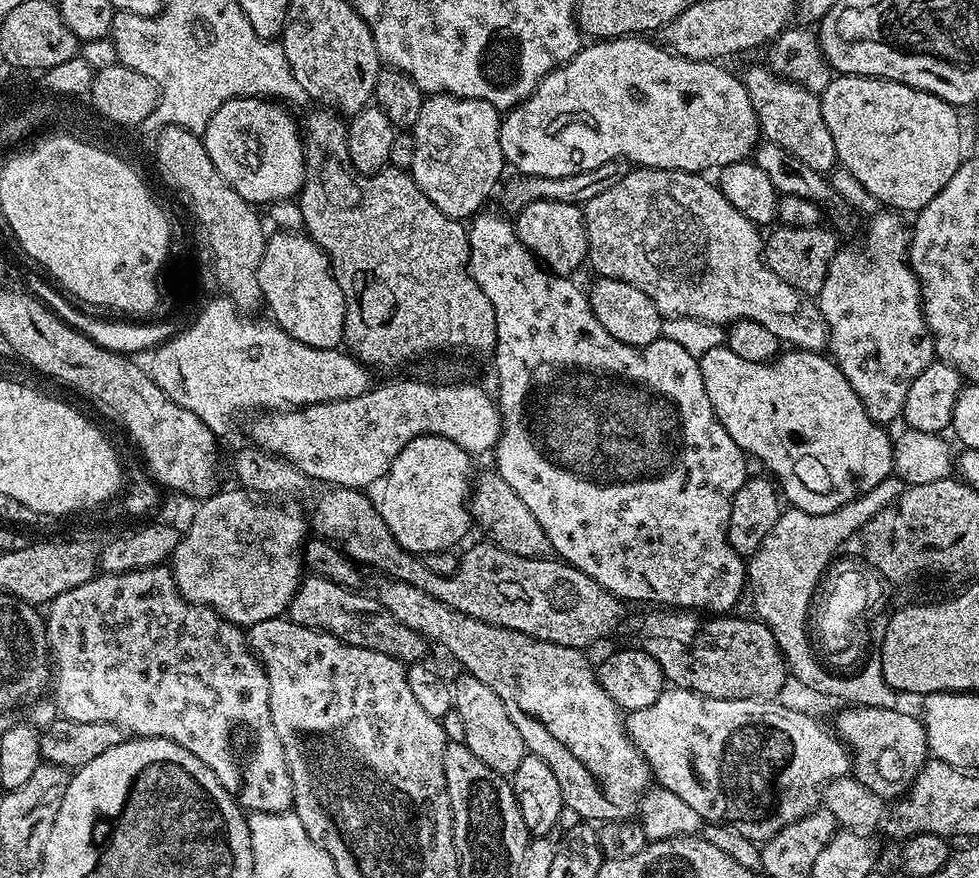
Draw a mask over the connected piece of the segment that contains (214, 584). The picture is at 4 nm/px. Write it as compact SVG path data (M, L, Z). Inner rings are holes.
M244 490L217 491L199 505L196 517L188 529L183 529L178 546L170 557L172 577L181 596L193 604L209 605L231 624L251 626L263 620L283 617L288 603L300 588L300 543L304 540L306 520L292 508L279 508L276 502L261 502Z

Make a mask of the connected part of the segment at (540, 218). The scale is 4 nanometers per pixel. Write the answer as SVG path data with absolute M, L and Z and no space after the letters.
M532 200L515 213L516 237L549 272L571 277L588 259L588 235L581 205L553 200Z

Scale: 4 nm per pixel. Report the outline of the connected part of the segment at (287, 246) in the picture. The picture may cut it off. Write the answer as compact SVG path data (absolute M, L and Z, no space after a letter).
M276 230L264 241L262 262L258 266L258 286L265 305L272 307L271 319L283 332L311 348L340 348L344 338L344 295L332 277L328 255L306 234Z

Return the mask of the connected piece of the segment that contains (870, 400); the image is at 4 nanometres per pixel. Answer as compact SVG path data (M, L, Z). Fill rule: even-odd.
M881 210L871 217L872 220L868 224L868 229L864 232L860 244L852 244L849 248L841 247L834 254L834 258L830 262L830 270L826 270L826 282L822 282L822 290L818 294L818 307L822 318L828 327L828 347L831 359L835 360L836 365L842 370L842 374L846 378L846 382L850 382L850 386L854 390L854 394L858 394L858 398L862 402L862 406L866 410L866 414L870 419L881 426L891 425L891 420L899 421L904 411L904 403L906 402L906 394L910 390L910 382L914 382L914 378L918 378L918 374L922 374L922 370L926 370L928 364L934 360L934 345L932 343L932 334L928 331L928 323L924 317L924 305L920 298L920 280L912 273L912 265L908 259L908 245L910 243L910 232L900 220L901 217L892 210Z

